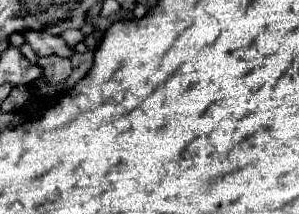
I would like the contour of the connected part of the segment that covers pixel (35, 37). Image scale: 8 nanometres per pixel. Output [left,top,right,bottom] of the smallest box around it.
[25,31,73,59]

